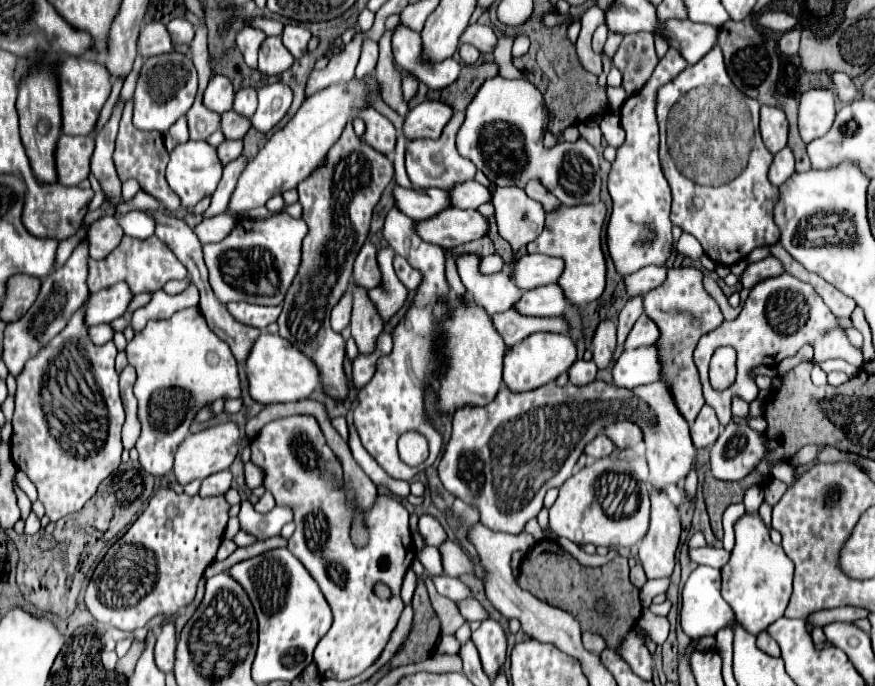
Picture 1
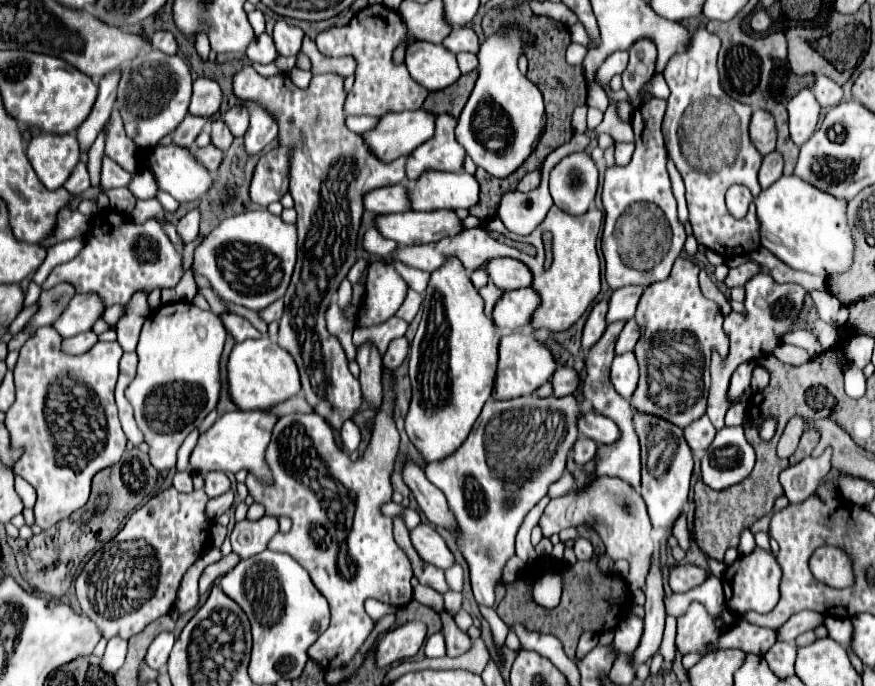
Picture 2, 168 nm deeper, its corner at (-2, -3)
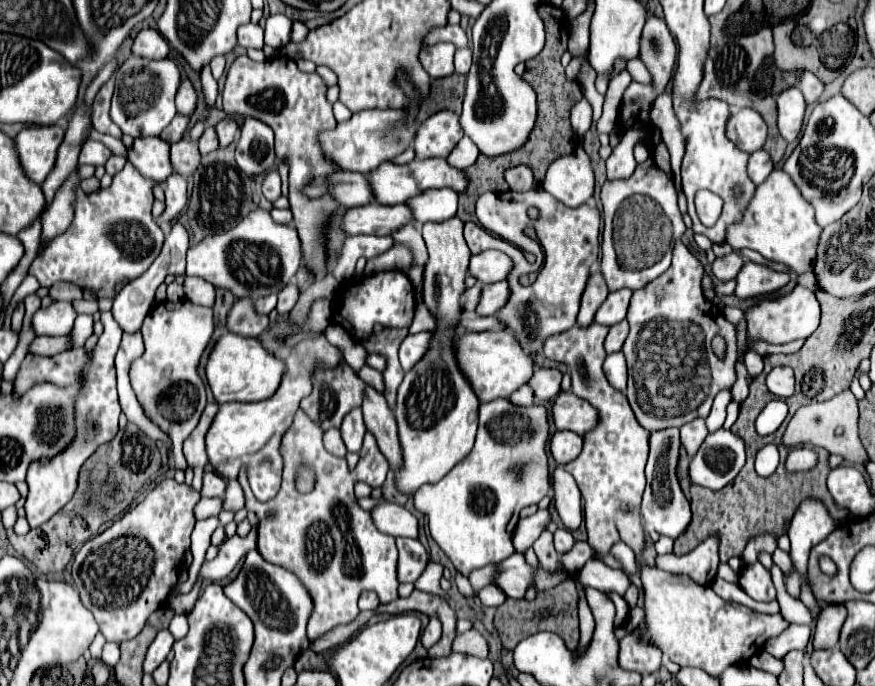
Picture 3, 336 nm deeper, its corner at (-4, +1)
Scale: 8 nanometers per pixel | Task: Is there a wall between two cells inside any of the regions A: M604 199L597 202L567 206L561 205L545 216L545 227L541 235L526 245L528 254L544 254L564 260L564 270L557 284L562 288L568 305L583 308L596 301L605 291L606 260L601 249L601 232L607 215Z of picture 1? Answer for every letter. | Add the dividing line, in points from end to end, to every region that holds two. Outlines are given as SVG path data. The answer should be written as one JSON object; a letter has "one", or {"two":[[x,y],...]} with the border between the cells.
{"A":"one"}

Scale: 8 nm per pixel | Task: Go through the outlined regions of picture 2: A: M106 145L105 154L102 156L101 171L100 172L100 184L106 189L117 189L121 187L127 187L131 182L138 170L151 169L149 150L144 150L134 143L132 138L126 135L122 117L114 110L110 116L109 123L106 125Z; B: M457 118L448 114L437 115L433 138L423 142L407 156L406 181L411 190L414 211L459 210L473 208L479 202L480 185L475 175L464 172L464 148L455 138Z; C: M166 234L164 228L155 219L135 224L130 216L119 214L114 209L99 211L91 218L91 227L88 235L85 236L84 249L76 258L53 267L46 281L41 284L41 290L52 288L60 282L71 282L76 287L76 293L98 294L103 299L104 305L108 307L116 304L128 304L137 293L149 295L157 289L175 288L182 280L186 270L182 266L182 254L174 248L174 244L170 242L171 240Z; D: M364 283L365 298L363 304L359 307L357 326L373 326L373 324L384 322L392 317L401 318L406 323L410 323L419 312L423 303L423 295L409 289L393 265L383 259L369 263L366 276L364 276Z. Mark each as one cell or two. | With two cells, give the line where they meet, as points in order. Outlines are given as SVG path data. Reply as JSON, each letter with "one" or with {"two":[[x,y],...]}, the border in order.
{"A":{"two":[[105,154],[116,161],[132,177]]},"B":{"two":[[462,171],[429,170],[409,185]]},"C":"one","D":{"two":[[409,289],[405,293],[399,307],[393,313],[394,316]]}}

